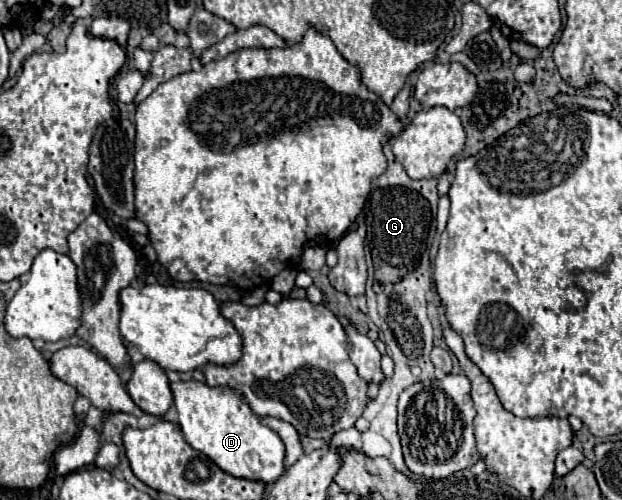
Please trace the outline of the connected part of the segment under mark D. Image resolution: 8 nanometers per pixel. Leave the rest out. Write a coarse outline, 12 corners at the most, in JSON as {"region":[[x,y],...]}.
{"region":[[171,382],[187,444],[275,482],[285,446],[237,390]]}

